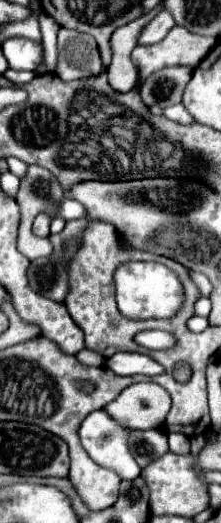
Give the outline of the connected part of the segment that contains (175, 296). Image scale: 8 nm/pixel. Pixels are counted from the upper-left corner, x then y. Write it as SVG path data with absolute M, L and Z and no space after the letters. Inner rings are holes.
M125 263L115 271L117 305L127 319L169 319L179 313L185 291L179 277L159 263Z

